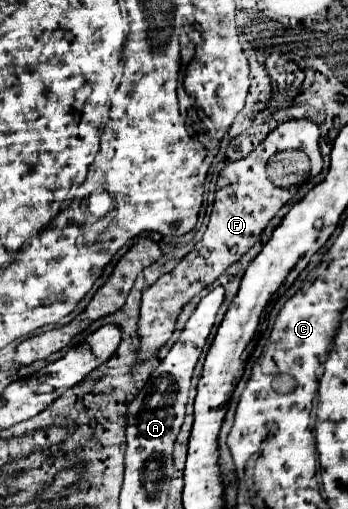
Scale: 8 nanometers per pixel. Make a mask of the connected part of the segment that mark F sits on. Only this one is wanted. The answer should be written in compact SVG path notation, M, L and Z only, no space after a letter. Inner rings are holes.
M291 119L281 123L275 131L267 135L267 139L251 151L247 157L227 163L225 169L219 173L217 179L217 193L215 203L211 211L211 219L207 225L207 231L193 247L193 251L167 275L159 277L155 285L143 291L143 303L141 303L141 317L137 335L141 339L137 363L143 363L159 353L159 349L171 339L175 331L175 323L183 307L207 285L211 285L219 275L227 271L229 265L237 263L259 239L267 223L277 215L277 211L283 207L283 195L269 195L269 183L265 175L265 165L271 155L287 149L301 149L309 159L321 159L319 143L317 143L319 131L317 125L309 119ZM233 199L233 201L223 201ZM239 247L239 253L237 253Z

